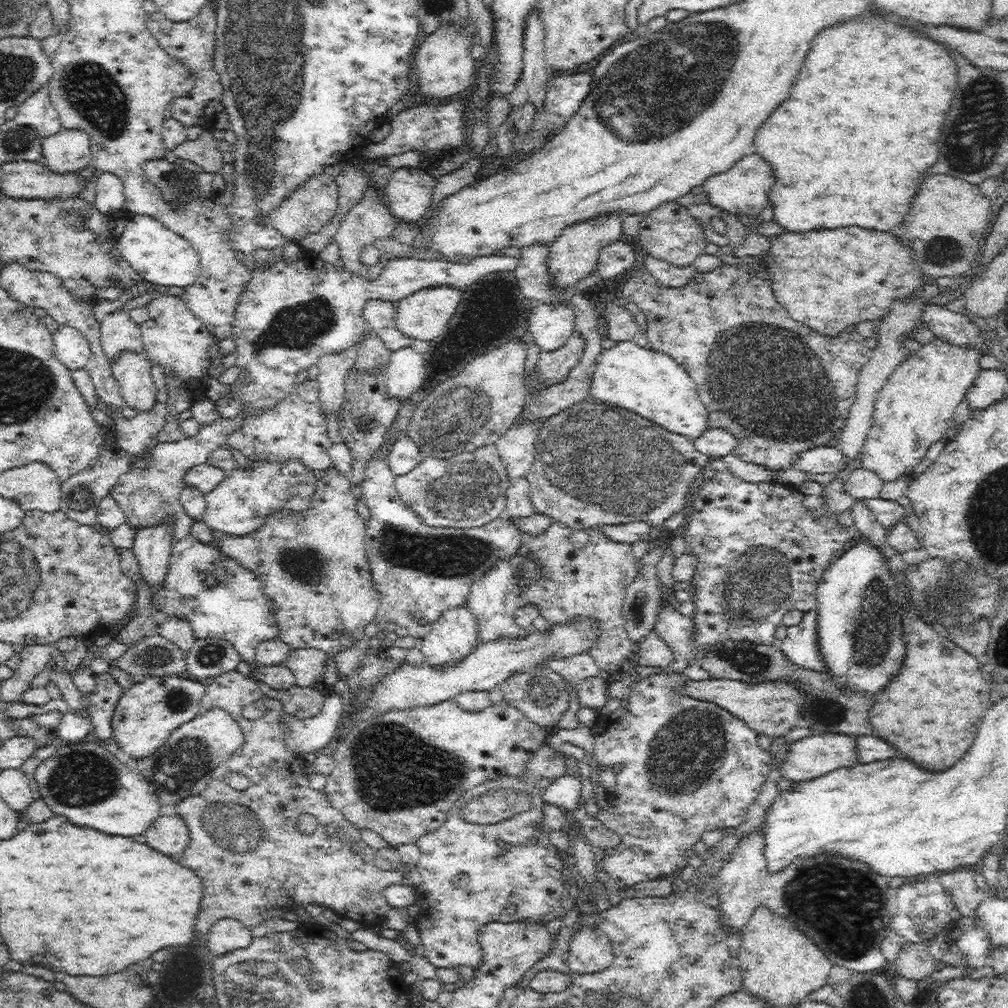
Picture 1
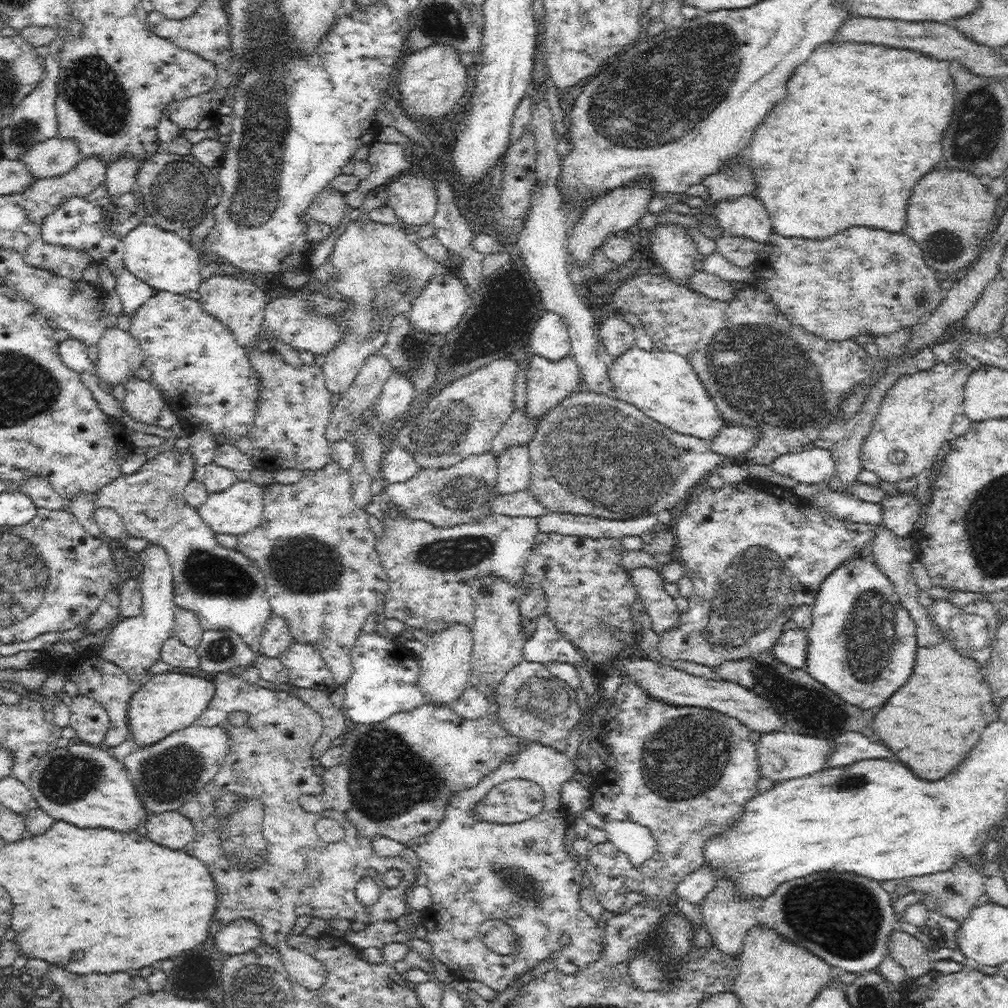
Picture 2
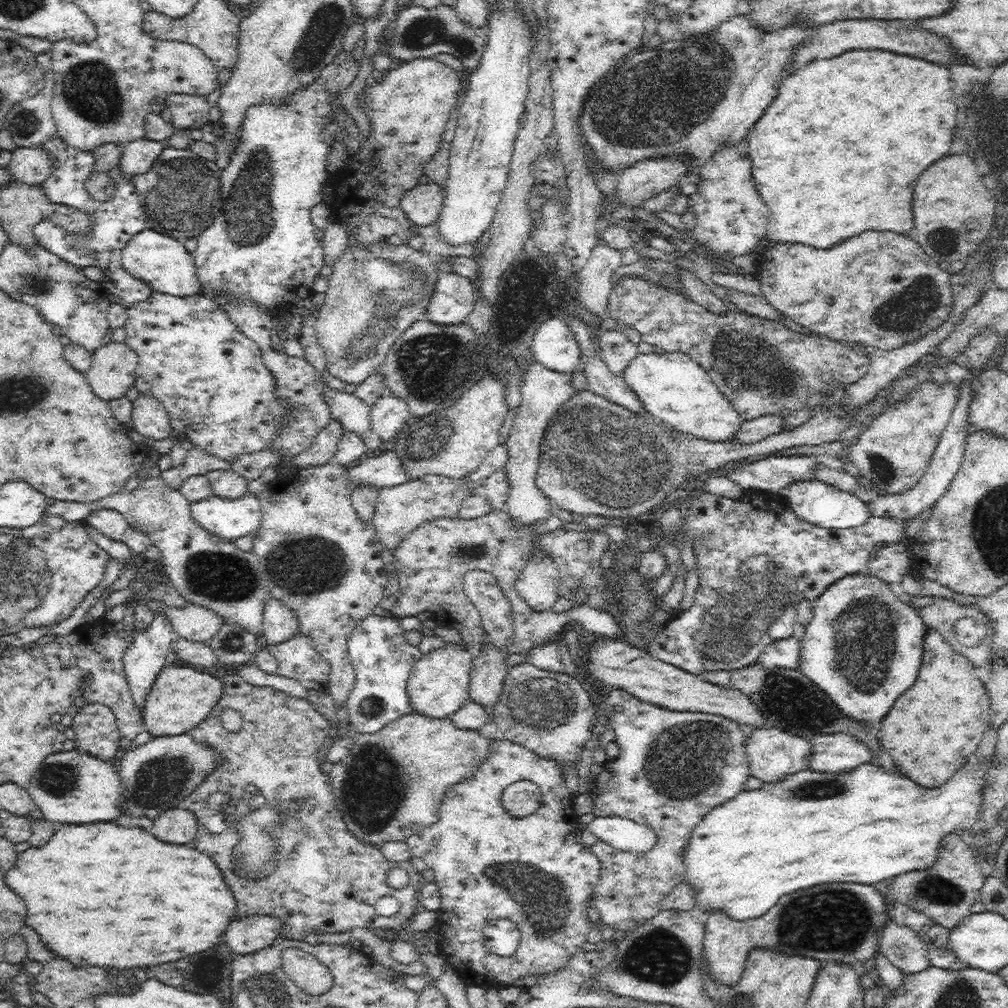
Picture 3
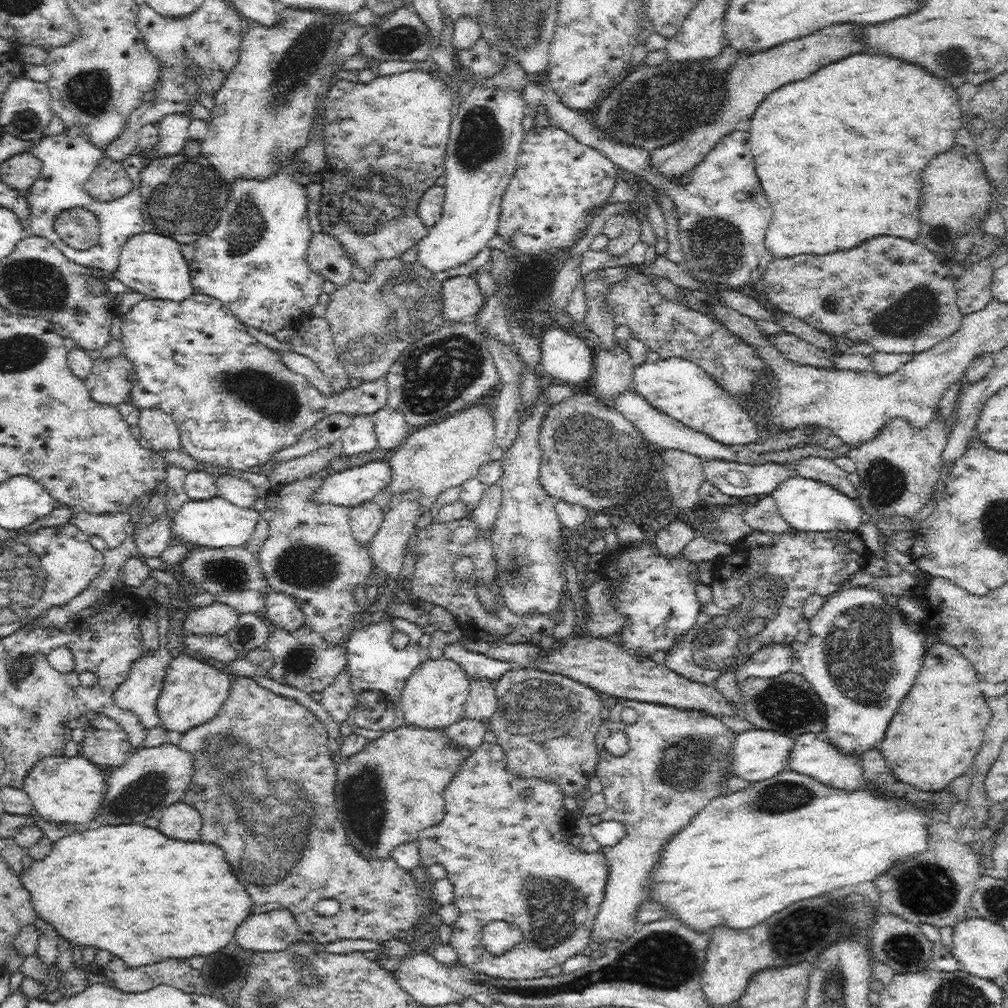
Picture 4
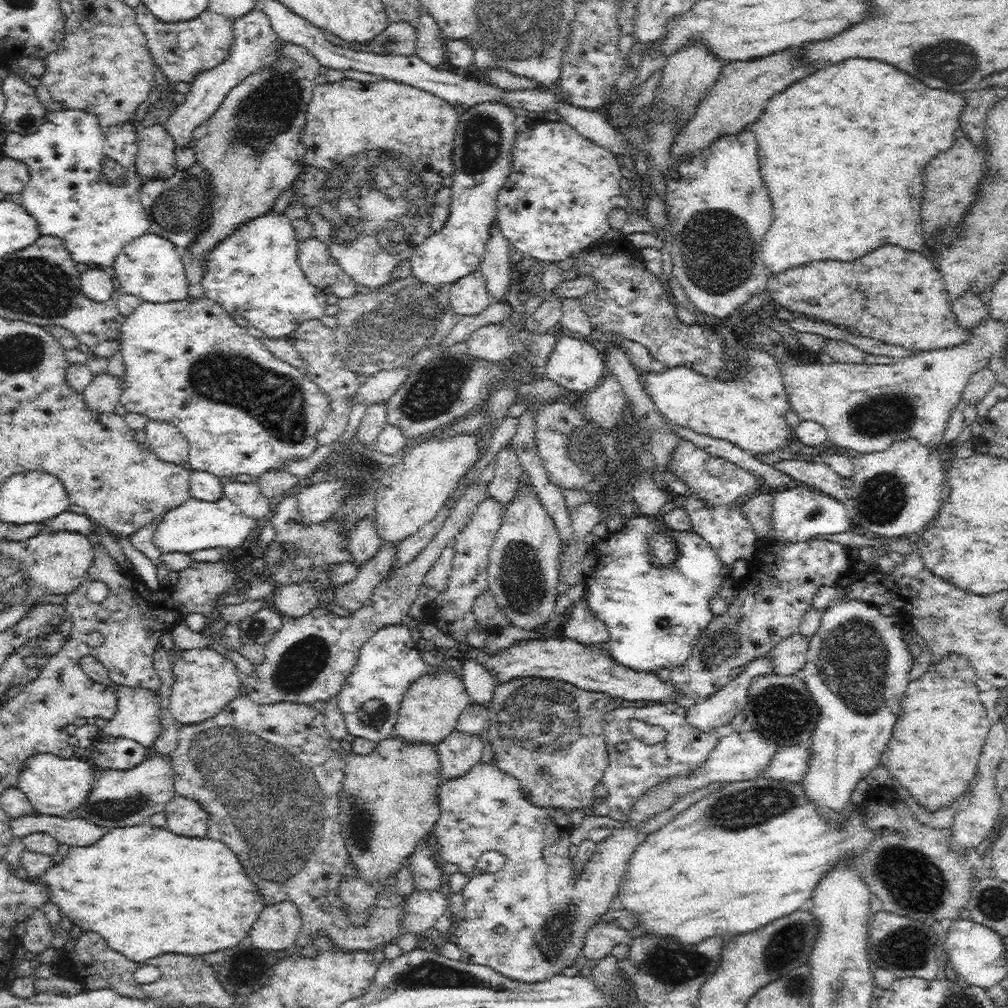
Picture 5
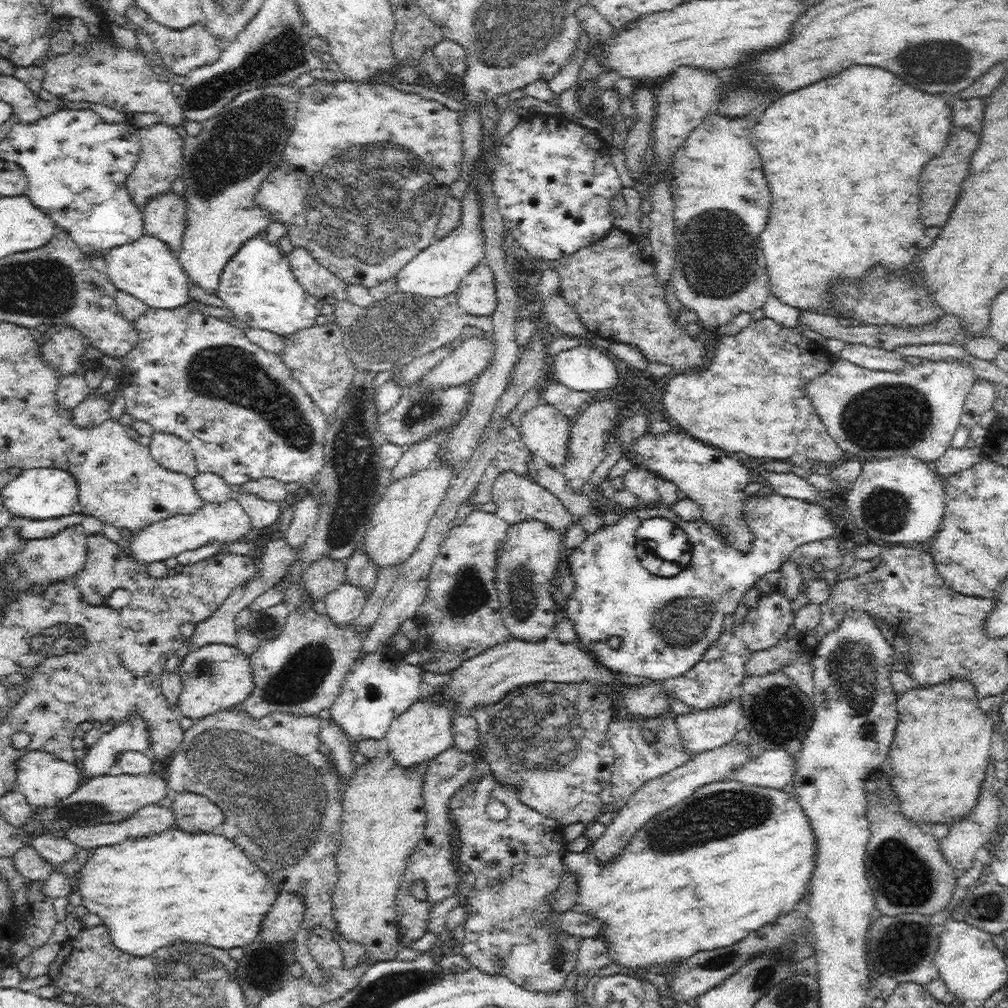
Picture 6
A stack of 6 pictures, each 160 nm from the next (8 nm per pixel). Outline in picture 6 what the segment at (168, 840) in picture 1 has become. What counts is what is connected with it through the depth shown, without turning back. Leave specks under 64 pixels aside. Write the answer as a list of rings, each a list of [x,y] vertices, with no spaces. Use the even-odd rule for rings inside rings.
[[[194,793],[172,794],[172,819],[174,828],[192,833],[216,831],[223,814],[214,803]]]

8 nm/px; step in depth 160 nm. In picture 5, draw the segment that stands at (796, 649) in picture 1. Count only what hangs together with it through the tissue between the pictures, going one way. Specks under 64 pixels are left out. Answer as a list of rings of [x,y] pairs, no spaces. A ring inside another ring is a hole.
[[[771,653],[752,658],[752,660],[744,664],[742,668],[737,669],[736,676],[733,679],[731,678],[730,682],[727,682],[720,690],[716,690],[716,692],[713,692],[710,696],[698,699],[689,707],[688,721],[690,721],[690,724],[698,726],[698,729],[704,729],[704,731],[732,722],[732,716],[734,716],[736,712],[741,711],[747,704],[747,688],[750,686],[750,683],[757,676],[768,676],[774,673],[776,673],[776,667]]]

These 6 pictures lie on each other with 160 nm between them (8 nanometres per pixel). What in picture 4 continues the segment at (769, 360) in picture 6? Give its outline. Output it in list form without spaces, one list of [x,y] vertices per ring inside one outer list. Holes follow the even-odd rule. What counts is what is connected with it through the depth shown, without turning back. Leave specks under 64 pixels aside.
[[[683,356],[660,358],[656,362],[644,361],[635,366],[631,382],[632,389],[658,410],[722,445],[750,444],[756,441],[761,432],[746,410],[718,386],[708,384],[714,382],[710,382],[699,364]]]

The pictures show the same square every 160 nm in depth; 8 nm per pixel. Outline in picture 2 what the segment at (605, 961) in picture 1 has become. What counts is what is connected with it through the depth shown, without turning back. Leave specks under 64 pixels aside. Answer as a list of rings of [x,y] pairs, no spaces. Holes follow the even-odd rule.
[[[530,741],[522,746],[514,764],[504,764],[496,769],[494,774],[484,777],[472,790],[456,795],[452,804],[448,805],[443,823],[435,831],[407,842],[406,846],[418,857],[420,867],[417,872],[428,876],[425,886],[430,891],[430,905],[423,909],[420,923],[426,927],[423,940],[428,942],[433,955],[449,968],[454,978],[479,980],[495,991],[503,991],[511,979],[536,967],[541,960],[549,957],[553,957],[555,966],[568,975],[586,970],[602,958],[607,945],[607,933],[598,926],[595,918],[580,906],[577,896],[582,887],[583,871],[569,857],[563,844],[563,835],[569,824],[564,821],[567,810],[561,802],[560,789],[566,781],[573,778],[574,770],[575,762],[568,758],[568,754]],[[514,777],[530,779],[542,788],[544,803],[540,814],[514,824],[480,822],[468,815],[470,805],[481,800],[498,782]],[[526,842],[531,842],[532,845],[526,847]],[[508,904],[522,907],[517,918],[508,917]],[[492,919],[506,922],[521,939],[521,947],[516,954],[500,955],[481,945],[478,938],[481,924]],[[564,932],[569,934],[571,940],[565,947],[561,947],[559,937]]]

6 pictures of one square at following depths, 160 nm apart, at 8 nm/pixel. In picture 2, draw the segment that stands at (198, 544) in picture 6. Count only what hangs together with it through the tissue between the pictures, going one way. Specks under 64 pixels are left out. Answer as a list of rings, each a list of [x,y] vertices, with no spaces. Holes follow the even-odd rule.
[[[237,479],[228,488],[208,495],[208,498],[197,508],[198,514],[214,533],[220,532],[236,536],[245,534],[261,524],[264,493],[267,488],[268,485]]]

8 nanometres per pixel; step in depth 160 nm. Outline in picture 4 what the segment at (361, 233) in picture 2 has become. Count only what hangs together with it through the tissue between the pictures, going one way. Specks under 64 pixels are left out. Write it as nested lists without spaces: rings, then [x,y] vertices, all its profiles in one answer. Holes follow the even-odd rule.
[[[397,257],[378,260],[364,282],[351,276],[348,283],[336,285],[336,290],[329,294],[323,318],[332,331],[334,351],[347,376],[364,384],[382,379],[388,372],[390,364],[408,344],[412,344],[422,334],[436,330],[443,324],[442,304],[441,283],[435,273],[420,260],[408,264]]]

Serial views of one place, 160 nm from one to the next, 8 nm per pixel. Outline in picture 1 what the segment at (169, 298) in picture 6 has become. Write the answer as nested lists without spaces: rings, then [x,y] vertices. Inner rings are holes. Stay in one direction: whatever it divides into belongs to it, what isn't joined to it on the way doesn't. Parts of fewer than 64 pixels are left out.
[[[146,214],[134,215],[126,223],[119,237],[122,258],[143,281],[168,287],[186,287],[195,284],[201,274],[199,257],[192,244],[176,231],[166,228],[162,221]]]

